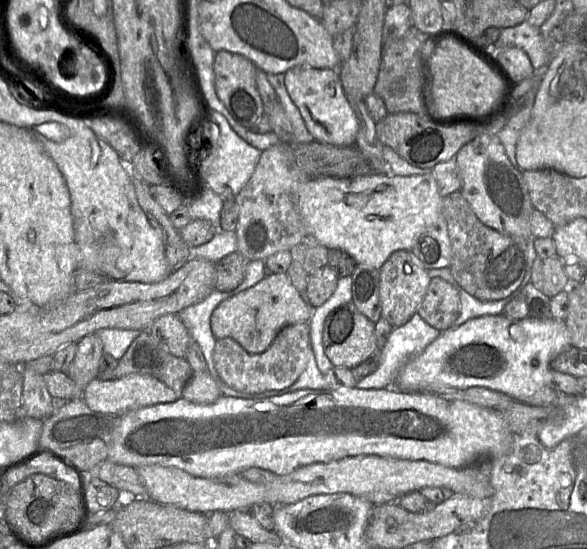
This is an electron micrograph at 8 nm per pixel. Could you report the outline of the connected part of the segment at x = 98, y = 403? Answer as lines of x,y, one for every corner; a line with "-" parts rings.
129,374
109,380
94,379
86,386
82,398
93,411
122,415
142,407
174,402
182,397
182,391
174,392
154,376

